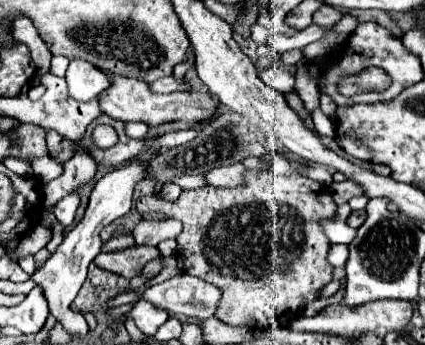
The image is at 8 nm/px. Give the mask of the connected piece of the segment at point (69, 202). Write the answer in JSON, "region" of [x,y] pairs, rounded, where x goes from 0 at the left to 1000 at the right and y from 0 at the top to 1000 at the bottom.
{"region":[[[184,559],[155,565],[151,577],[132,591],[129,626],[151,658],[169,652],[174,629],[179,629],[179,606],[184,606],[184,594],[188,594],[188,571],[184,571]]]}

